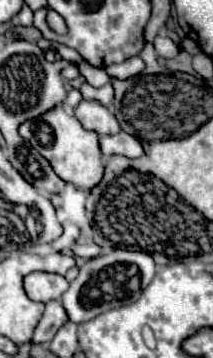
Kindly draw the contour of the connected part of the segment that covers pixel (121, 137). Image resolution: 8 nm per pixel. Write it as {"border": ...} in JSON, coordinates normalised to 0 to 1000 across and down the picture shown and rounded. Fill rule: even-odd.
{"border":[[[559,366],[540,377],[474,377],[465,405],[493,444],[512,444],[512,433],[587,433],[587,439],[671,433],[671,411],[653,388],[587,366]]]}

